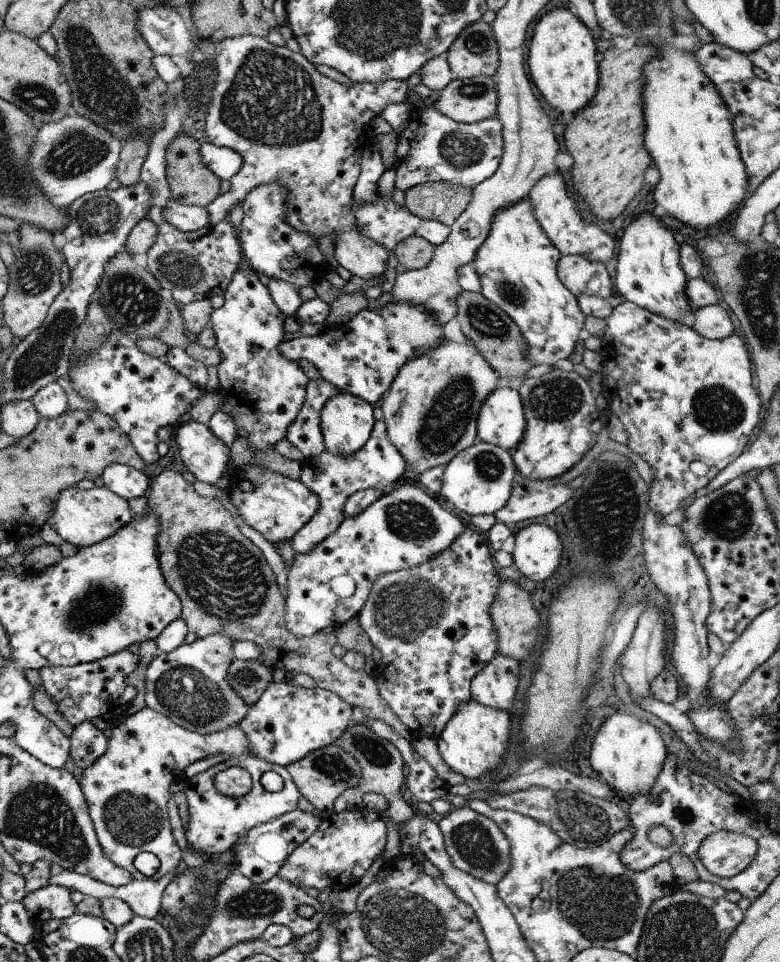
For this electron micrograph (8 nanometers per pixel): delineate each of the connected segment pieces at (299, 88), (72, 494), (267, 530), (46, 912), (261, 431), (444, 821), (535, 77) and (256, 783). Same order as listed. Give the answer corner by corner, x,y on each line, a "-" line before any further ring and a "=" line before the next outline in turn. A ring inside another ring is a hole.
246,35
240,36
240,38
224,38
221,42
218,42
216,46
216,56
214,60
216,61
216,80
214,80
214,90
212,90
212,100
210,100
210,106
206,109
208,114
206,114
206,126
204,128
204,135
208,136
207,141
218,146
218,147
228,147
234,150
242,156
243,164
242,168
236,173
230,180
230,188
228,192
223,195
218,195
208,206
208,214
210,214
210,224
216,224
217,222
224,221
228,219
230,210
236,208
238,204
242,204
246,200
246,196
258,188
258,186
266,186
267,184
280,184
288,190
288,198
286,198
286,216
287,223
294,229
304,234
310,234
310,236
331,236
335,244
335,259
338,264
342,265
342,268
346,268
348,272
351,272
354,276
360,276
364,280
370,280
370,278
376,278
380,274
386,272
386,265
388,262
388,250
382,246
382,244
376,244
374,240
362,236
358,232
358,224
356,224
355,216
355,206
352,204
353,199
353,188
360,176
360,160
362,160
362,154
367,151
367,145
376,139
372,127
370,127
370,122
374,116
382,114
386,106
390,104
402,104
402,102
407,101
407,95
409,88
407,87
406,81
401,80
386,80
386,82
362,82
357,84
352,84
352,86
345,86
331,80
330,78
320,74
315,65
313,65
301,52
292,52
285,44
283,46
273,45
267,41
264,37
=
74,485
60,492
58,504
54,506
54,514
46,520
46,523
56,530
66,542
79,548
86,548
110,538
118,530
130,524
132,519
133,512
128,506
128,501
114,494
104,485
88,490
=
237,466
228,472
231,483
228,487
230,503
238,510
240,517
259,532
278,552
280,542
291,542
302,526
318,512
320,500
302,481
290,479
284,474
262,470
258,466
=
48,884
20,898
33,921
45,918
64,919
75,913
70,889
=
242,261
234,272
230,284
222,294
225,298
222,308
213,309
210,326
215,332
216,347
220,352
221,362
217,366
220,387
217,393
224,399
222,412
232,416
237,428
237,436
246,438
252,450
268,450
278,441
286,438
288,426
294,422
302,403
306,398
308,379
296,360
288,360
278,352
278,346
285,341
284,312
276,306
265,280
260,278
250,266
=
463,807
438,817
438,822
446,852
458,870
493,885
497,885
510,870
510,842
491,818
474,812
470,807
=
558,8
558,10
546,12
534,26
533,32
534,34
530,38
530,46
528,46
527,61
530,78
532,78
534,86
540,90
540,94
543,94
544,100
552,108
559,110
561,113
578,114
594,98
600,78
599,64
594,59
597,53
596,45
592,34
590,34
590,29
577,17
573,8
=
243,756
242,760
236,757
230,757
224,762
208,768
206,772
200,772
196,776
187,779
183,782
182,788
186,793
190,820
185,827
185,838
188,842
188,847
192,850
201,851
204,854
220,854
231,850
234,842
244,836
250,828
254,828
256,824
262,824
270,820
274,820
287,812
292,812
298,809
300,801
300,791
293,783
293,778
288,772
287,767
272,764
264,759
256,758
255,756
-
230,767
244,767
250,773
252,780
252,790
242,798
230,798
224,796
216,790
214,786
214,778
216,774
-
274,770
283,778
282,790
279,792
268,792
262,787
260,777
264,772

